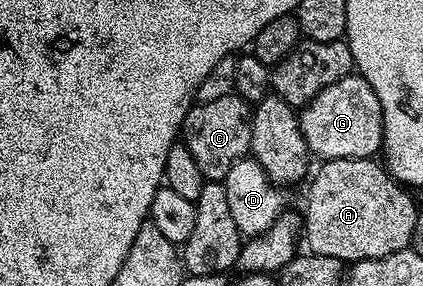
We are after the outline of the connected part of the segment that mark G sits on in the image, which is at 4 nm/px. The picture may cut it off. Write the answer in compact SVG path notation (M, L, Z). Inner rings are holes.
M352 74L325 86L317 98L313 98L299 112L301 134L309 146L312 157L325 160L366 160L374 157L383 145L383 115L381 102L377 102L377 94L373 94L373 86L365 82L365 78Z

